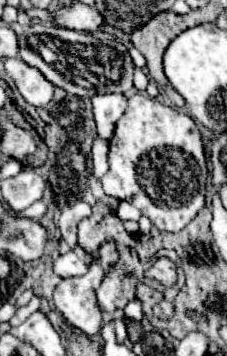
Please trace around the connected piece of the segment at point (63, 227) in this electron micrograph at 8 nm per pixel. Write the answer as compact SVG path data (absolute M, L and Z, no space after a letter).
M76 201L74 205L66 207L60 215L60 231L62 231L62 239L66 239L66 243L70 245L70 249L78 247L78 237L76 237L76 225L82 217L90 215L90 205L86 205L84 201Z

